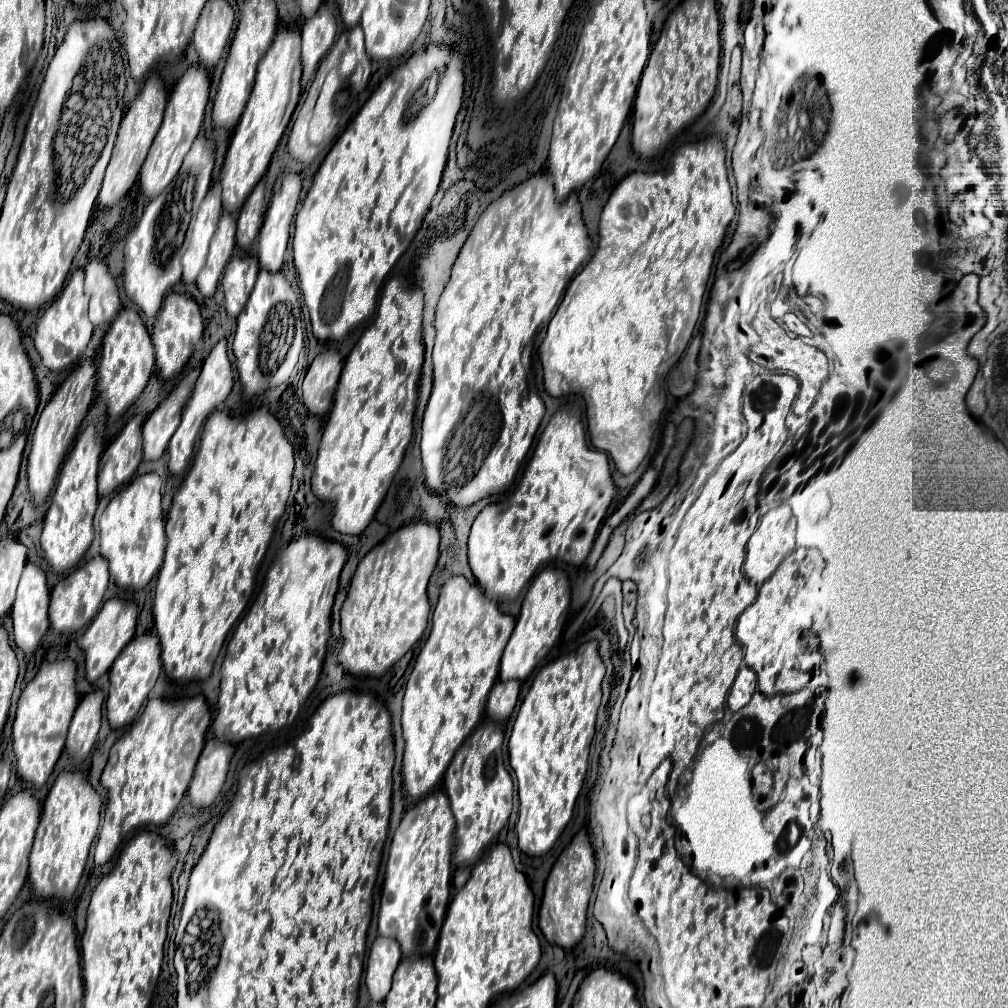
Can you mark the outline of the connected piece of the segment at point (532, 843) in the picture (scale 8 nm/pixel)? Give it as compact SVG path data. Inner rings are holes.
M587 641L577 651L563 655L541 667L533 679L529 693L521 703L509 739L509 763L517 775L519 791L519 819L515 831L519 839L519 849L527 855L545 855L573 815L573 805L587 773L589 745L595 733L595 719L602 699L603 675L605 665L599 655L599 643Z

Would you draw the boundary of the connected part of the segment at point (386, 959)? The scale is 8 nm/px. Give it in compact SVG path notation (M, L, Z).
M377 937L369 949L365 985L373 1001L383 1001L391 989L391 975L401 961L401 949L391 937Z

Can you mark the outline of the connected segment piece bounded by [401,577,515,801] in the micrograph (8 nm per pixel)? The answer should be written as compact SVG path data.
M449 577L443 583L437 607L433 611L431 633L413 665L403 697L403 713L401 713L401 727L405 739L403 787L407 795L413 797L415 801L425 797L435 785L441 783L445 769L451 763L457 747L479 723L485 711L487 693L497 679L501 653L513 633L513 627L515 619L511 615L503 615L497 603L489 601L479 585L469 583L465 577Z

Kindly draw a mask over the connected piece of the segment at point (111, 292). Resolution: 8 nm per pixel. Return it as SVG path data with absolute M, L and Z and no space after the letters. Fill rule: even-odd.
M91 257L89 265L85 267L85 293L91 297L89 303L89 319L95 327L105 327L113 321L113 317L121 309L119 291L115 279L109 275L107 265Z

